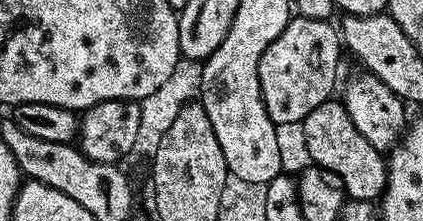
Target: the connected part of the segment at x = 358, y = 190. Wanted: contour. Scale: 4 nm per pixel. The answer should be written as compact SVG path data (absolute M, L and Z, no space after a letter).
M328 100L317 104L317 108L305 116L301 130L303 146L311 157L308 159L321 169L341 176L347 198L366 202L382 199L383 189L387 186L387 158L384 151L373 148L373 144L369 144L369 140L357 132L342 101Z

